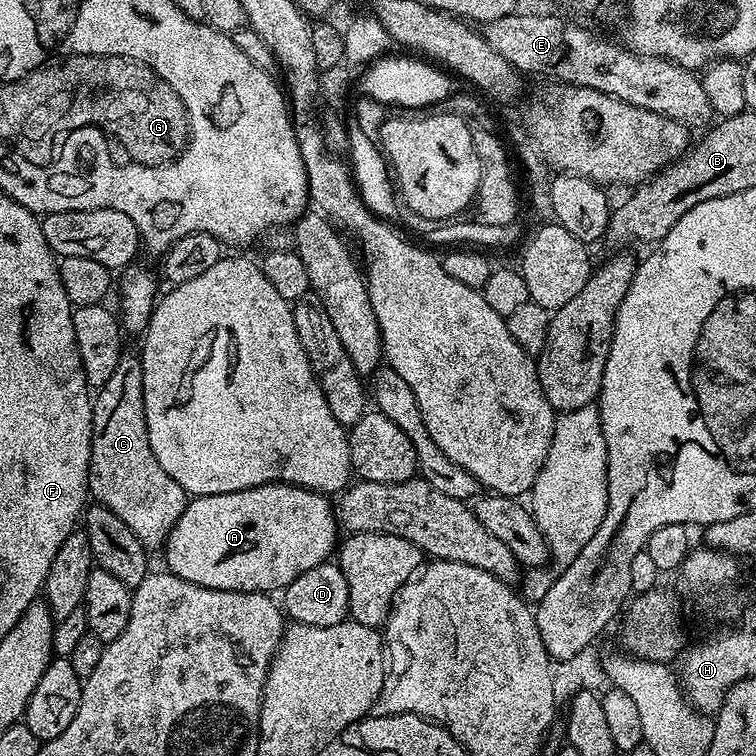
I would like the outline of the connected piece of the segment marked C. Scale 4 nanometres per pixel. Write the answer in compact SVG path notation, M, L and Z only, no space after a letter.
M121 355L114 374L110 374L110 382L95 393L88 486L91 495L118 514L118 518L134 530L138 542L142 542L148 550L163 549L170 530L174 530L189 502L190 497L184 487L174 482L162 466L158 466L158 458L154 458L154 450L150 450L139 355Z

